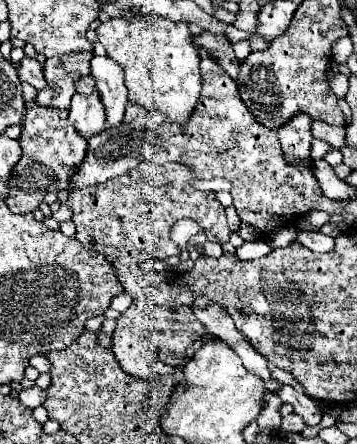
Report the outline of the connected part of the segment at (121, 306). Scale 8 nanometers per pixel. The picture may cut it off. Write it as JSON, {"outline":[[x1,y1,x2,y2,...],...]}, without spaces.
{"outline":[[122,292,122,294,118,294,118,296,114,296,114,298,112,298,112,304,110,304,110,306,112,306,114,310,118,310,118,312,126,312,130,304,132,304,130,294]]}

